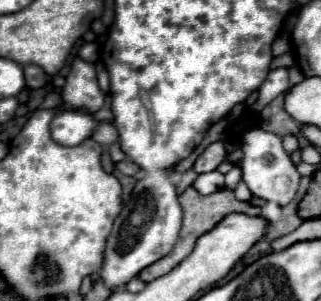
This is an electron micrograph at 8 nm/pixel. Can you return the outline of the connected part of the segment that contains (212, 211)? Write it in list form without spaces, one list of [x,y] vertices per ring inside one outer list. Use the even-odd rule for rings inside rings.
[[[188,186],[188,188],[184,190],[184,194],[180,194],[178,200],[180,200],[180,206],[182,206],[182,210],[184,210],[184,220],[182,220],[182,230],[180,230],[178,242],[176,242],[174,250],[172,250],[168,256],[160,258],[158,262],[154,262],[154,264],[150,264],[148,268],[144,268],[144,272],[140,272],[140,278],[142,278],[144,282],[152,282],[152,280],[168,274],[174,266],[178,266],[178,264],[192,252],[196,240],[198,240],[202,234],[210,232],[224,216],[228,216],[228,214],[232,214],[232,212],[242,212],[242,214],[248,214],[248,216],[258,216],[258,214],[260,214],[260,208],[258,208],[258,206],[252,206],[250,202],[240,202],[240,200],[236,200],[236,196],[234,196],[232,190],[218,190],[218,192],[214,192],[214,194],[202,196],[202,194],[198,194],[198,190],[196,190],[194,186]]]

